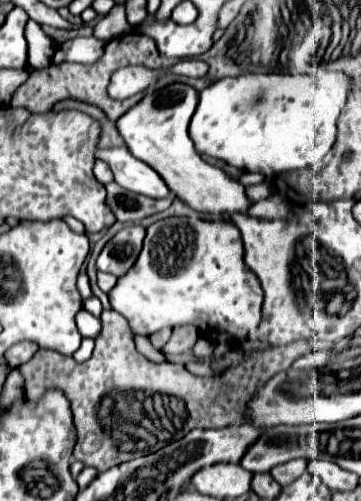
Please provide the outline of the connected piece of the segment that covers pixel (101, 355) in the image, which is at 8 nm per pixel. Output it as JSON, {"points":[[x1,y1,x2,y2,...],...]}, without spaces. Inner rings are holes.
{"points":[[104,310,102,316,102,332,96,338,96,348,90,360,84,364,78,364,72,356,64,356,56,350,38,350,34,358,26,364,20,366,20,372,26,380,26,398,36,402,42,398,44,390,50,388,60,388,64,396,72,404,72,416,74,416,74,426,78,432,78,450,76,450,76,460,84,462,86,466,96,468,98,472,112,468,114,464,120,464,124,460,116,460,120,454,118,444,114,442,112,434,106,432,100,426,98,418,98,404,104,398,104,392,112,390,142,390,142,392,158,392,166,396,174,396,178,400,184,400,184,408,188,418,184,418,184,426,176,426,174,432,168,432,168,438,164,436,162,442,166,440,178,440,184,438,190,430,194,428,224,428,232,424,244,424,244,414,246,414,246,404,256,396,256,392,274,376,274,372,288,370,288,366,308,352,308,348,330,348,332,344,326,342,314,342,314,340,300,340,288,346,274,346,264,352,250,352,248,358,224,372,220,378,200,378,190,374,182,364,174,362,150,362,144,358,134,344,134,334,128,326,128,320,120,316,116,310],[310,342,310,346,308,346],[100,440,98,450,92,454,90,444]]}

